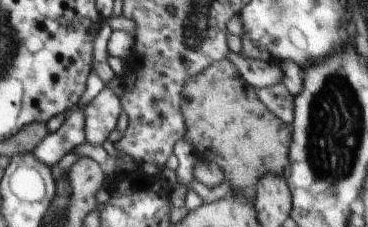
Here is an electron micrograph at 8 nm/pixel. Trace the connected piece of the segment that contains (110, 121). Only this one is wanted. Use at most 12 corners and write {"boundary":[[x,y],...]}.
{"boundary":[[105,87],[84,110],[86,141],[102,146],[117,128],[121,98]]}

